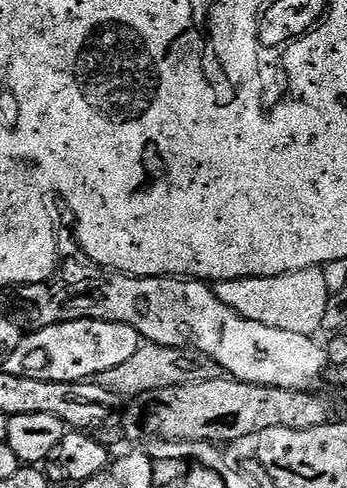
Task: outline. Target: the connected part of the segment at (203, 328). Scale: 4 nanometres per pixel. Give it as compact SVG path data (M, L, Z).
M88 261L87 274L83 270L56 272L44 282L18 287L19 306L27 313L31 330L53 328L53 324L69 324L77 320L105 320L132 326L140 339L156 346L191 347L209 356L223 369L224 375L258 386L272 386L286 390L320 389L329 370L327 351L318 346L310 334L285 332L285 328L269 328L269 324L257 324L257 320L245 320L225 305L208 283L194 278L168 276L166 278L134 278L132 274L121 274L117 270L106 270L97 263Z

